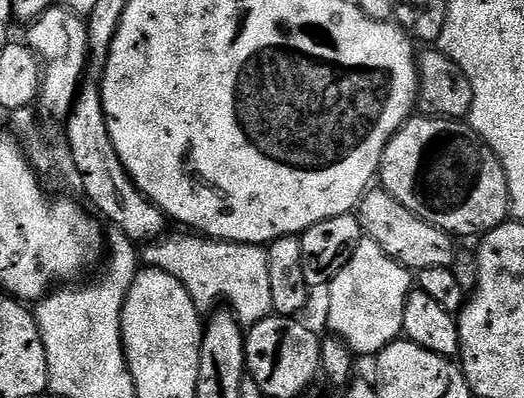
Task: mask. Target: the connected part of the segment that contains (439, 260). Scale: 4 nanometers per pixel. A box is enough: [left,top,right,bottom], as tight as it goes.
[359,187,455,271]

